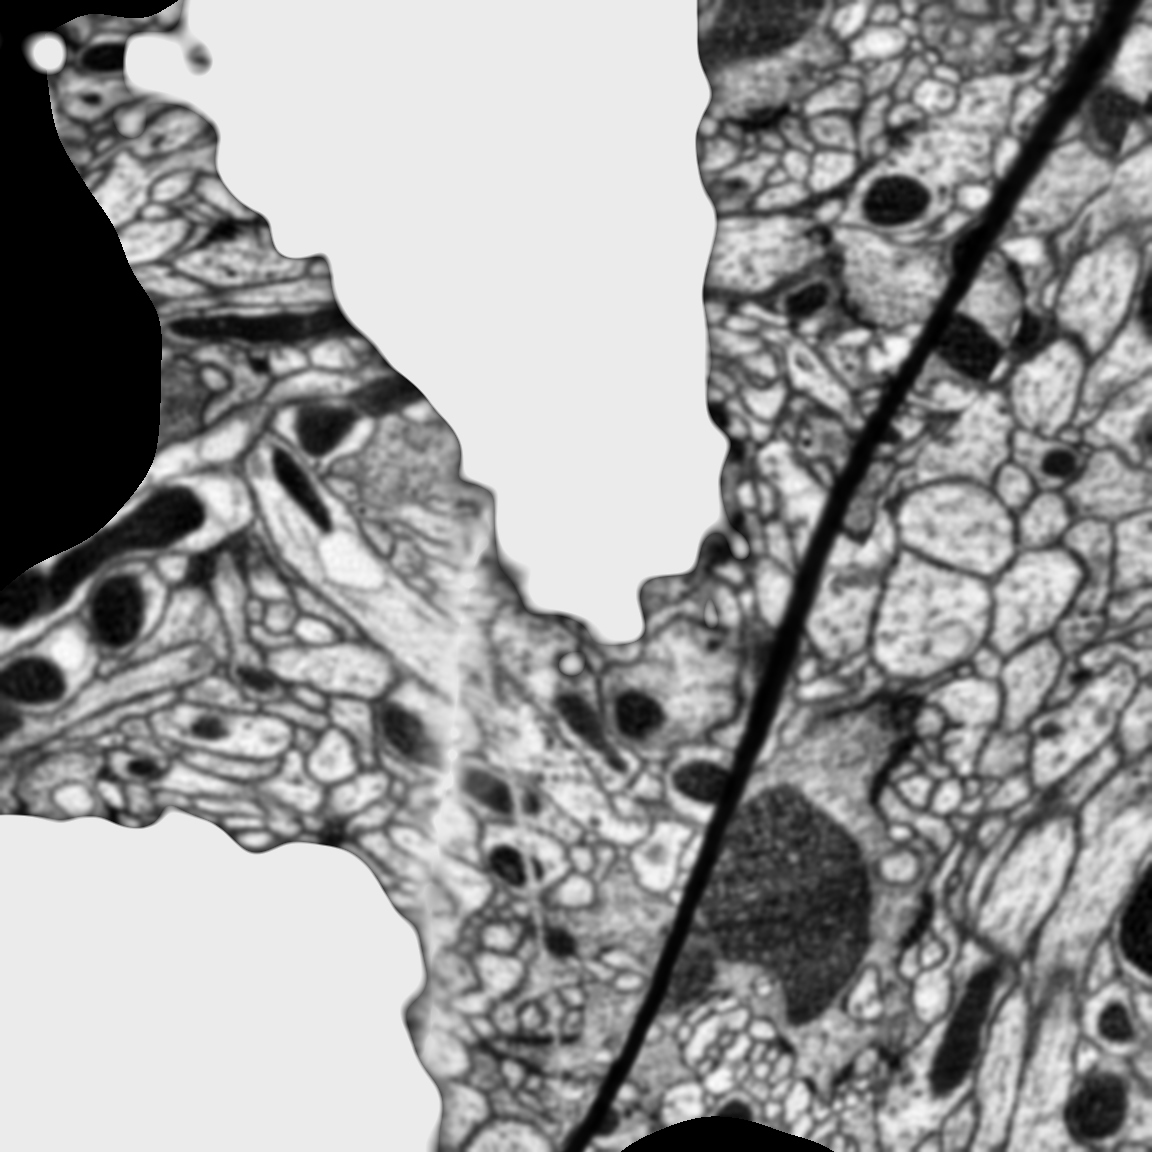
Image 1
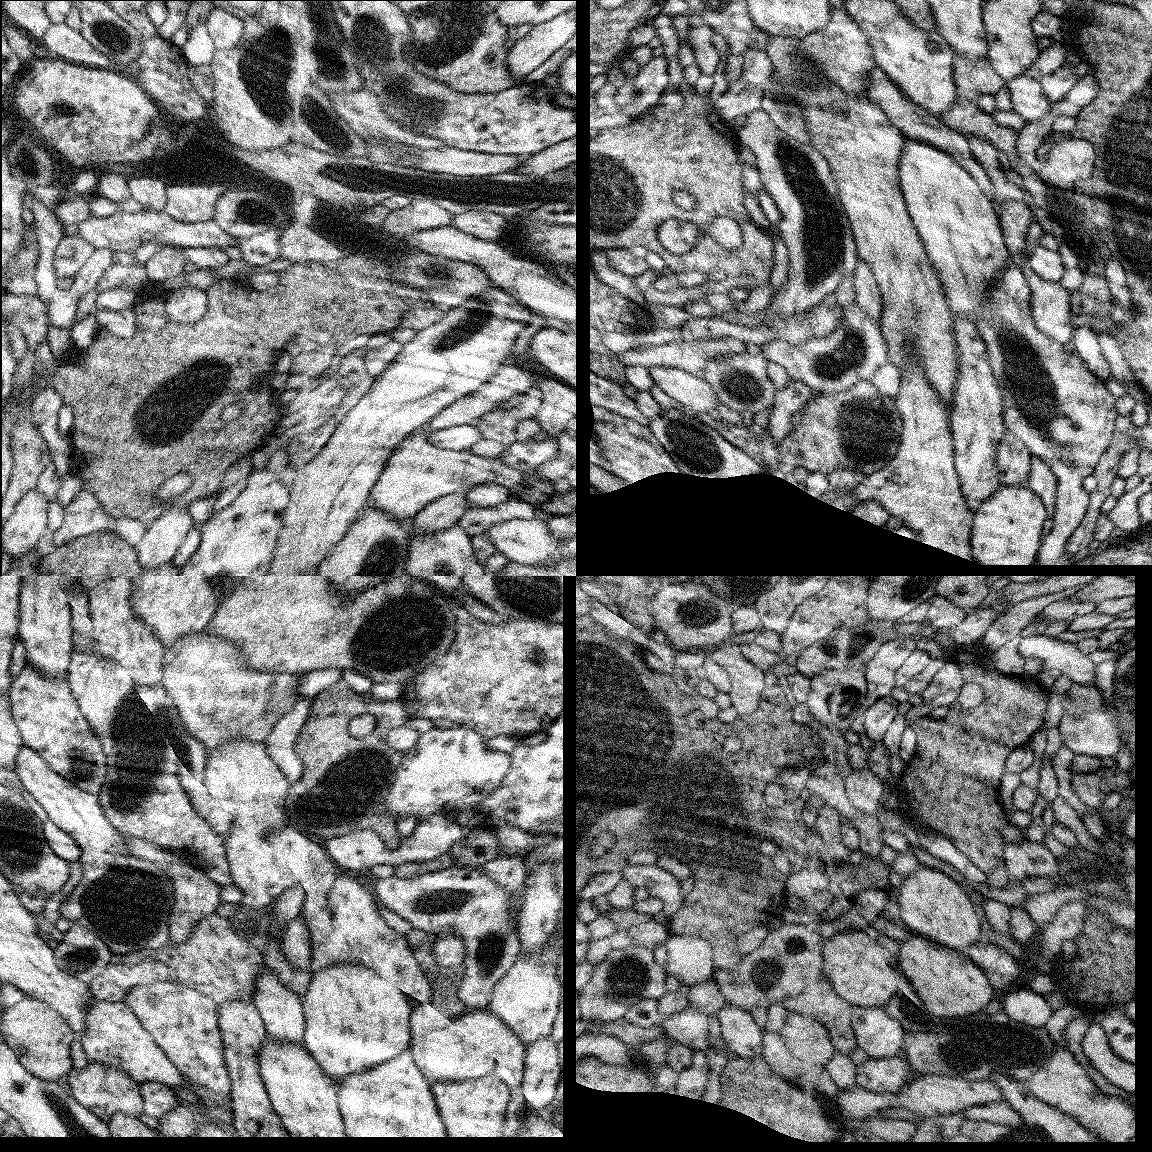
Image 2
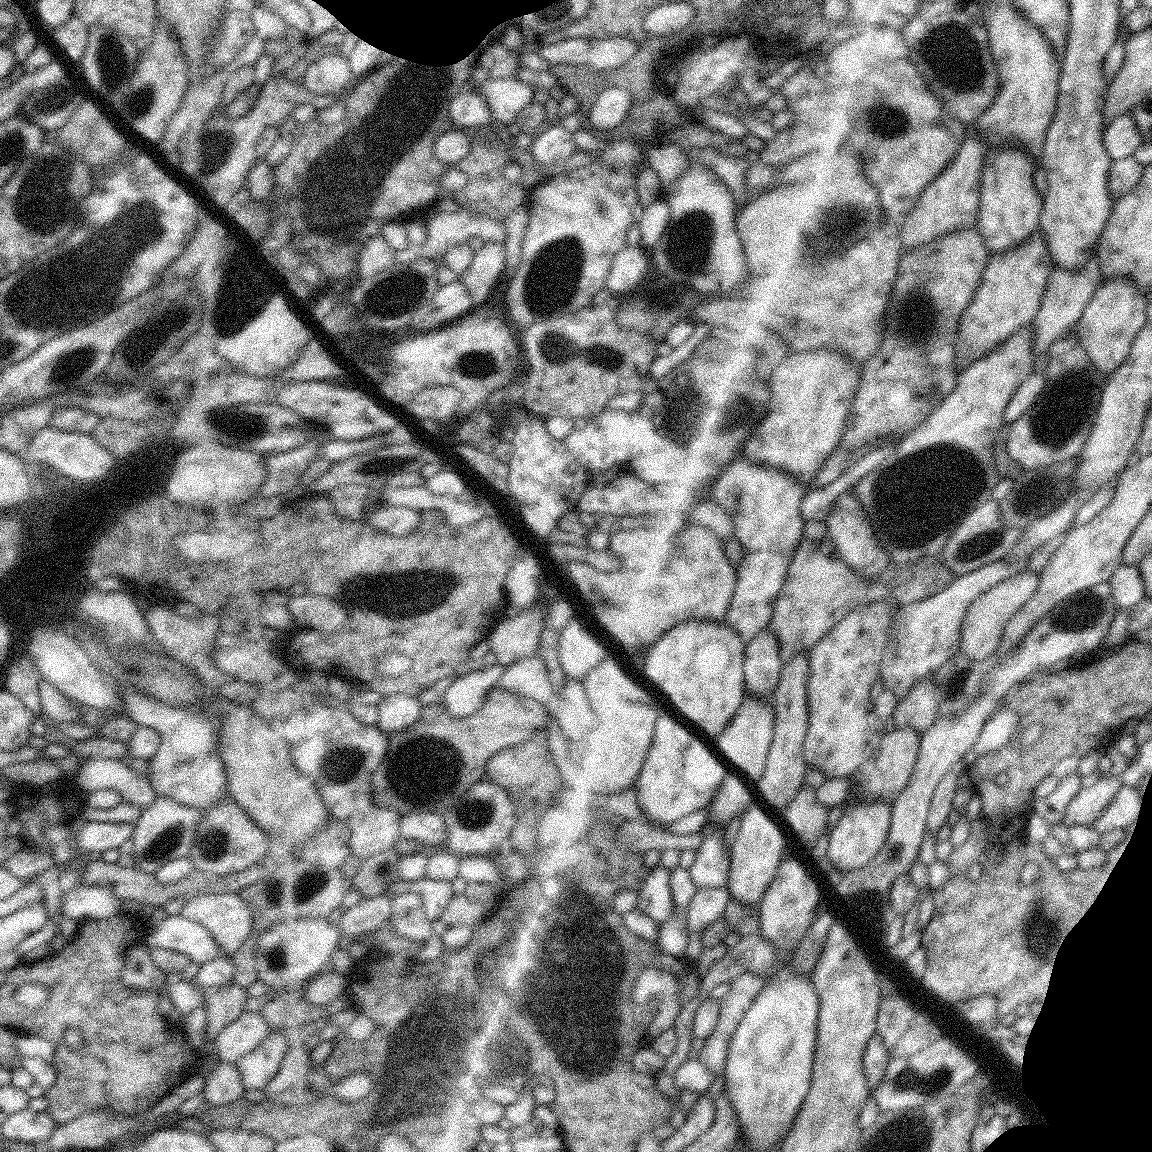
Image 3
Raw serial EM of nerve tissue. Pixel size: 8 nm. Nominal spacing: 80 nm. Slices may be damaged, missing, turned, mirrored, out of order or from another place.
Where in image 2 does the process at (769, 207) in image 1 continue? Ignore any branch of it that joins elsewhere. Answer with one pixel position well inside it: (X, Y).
(69, 44)

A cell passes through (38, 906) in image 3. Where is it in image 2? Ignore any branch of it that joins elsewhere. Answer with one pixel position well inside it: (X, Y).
(1063, 656)

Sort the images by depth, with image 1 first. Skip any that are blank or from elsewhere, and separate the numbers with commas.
1, 2, 3

